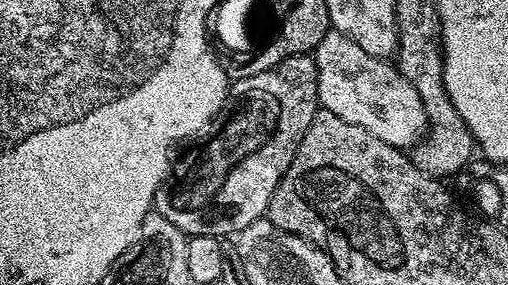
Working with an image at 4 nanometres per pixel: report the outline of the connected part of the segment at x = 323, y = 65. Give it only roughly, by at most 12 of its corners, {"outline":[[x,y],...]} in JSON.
{"outline":[[329,28],[318,103],[391,146],[428,132],[414,84]]}

